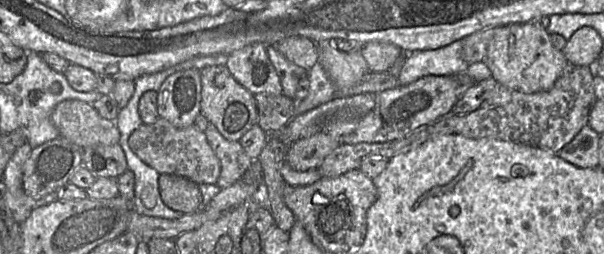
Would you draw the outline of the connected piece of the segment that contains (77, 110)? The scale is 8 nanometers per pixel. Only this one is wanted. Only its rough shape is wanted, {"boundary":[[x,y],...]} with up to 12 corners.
{"boundary":[[59,102],[51,120],[81,149],[116,144],[115,120],[92,104]]}

